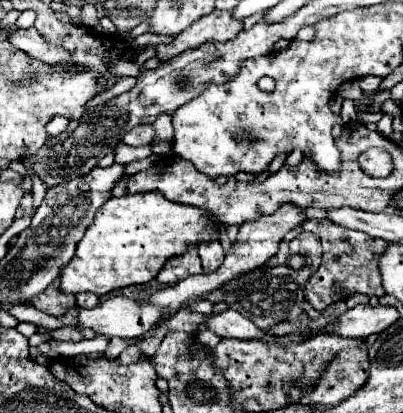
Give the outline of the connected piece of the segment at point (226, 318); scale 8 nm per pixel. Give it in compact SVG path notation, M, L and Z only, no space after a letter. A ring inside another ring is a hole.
M225 310L221 314L209 314L205 318L205 324L211 332L215 332L217 336L225 336L225 338L241 338L241 340L263 338L263 332L251 320L247 320L235 310Z

